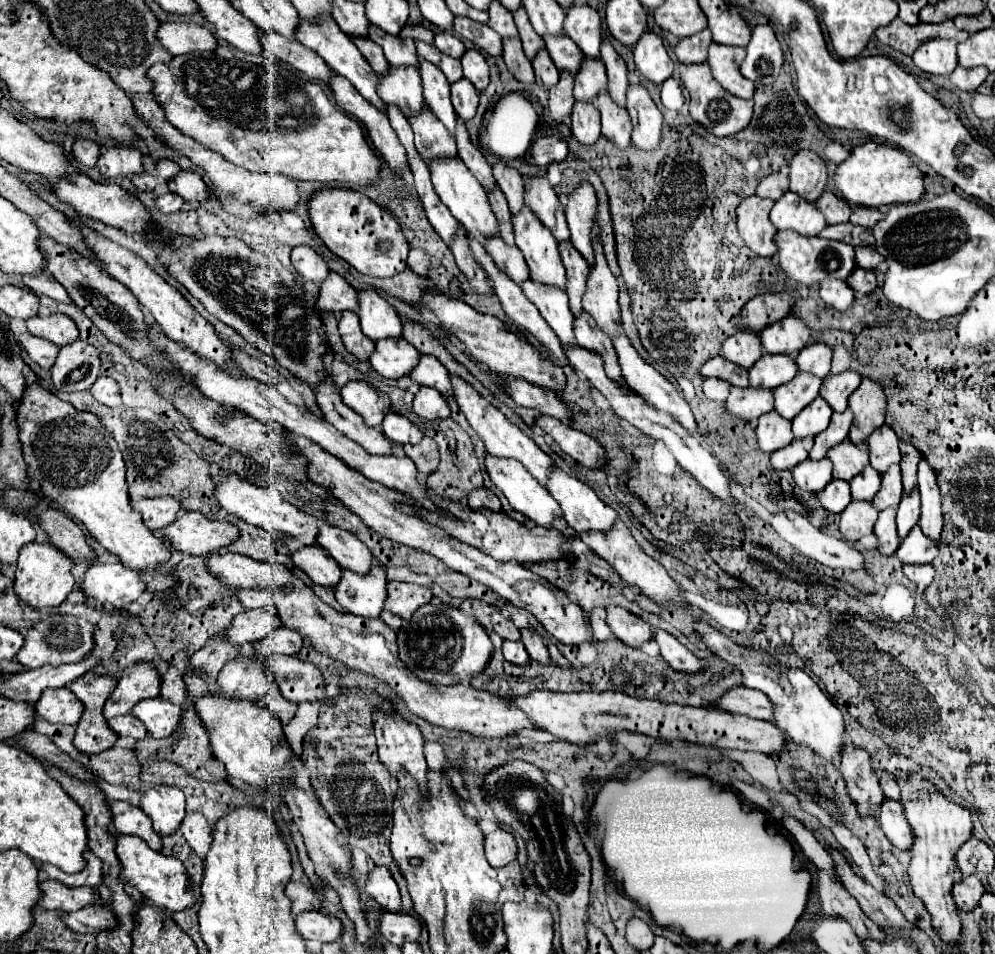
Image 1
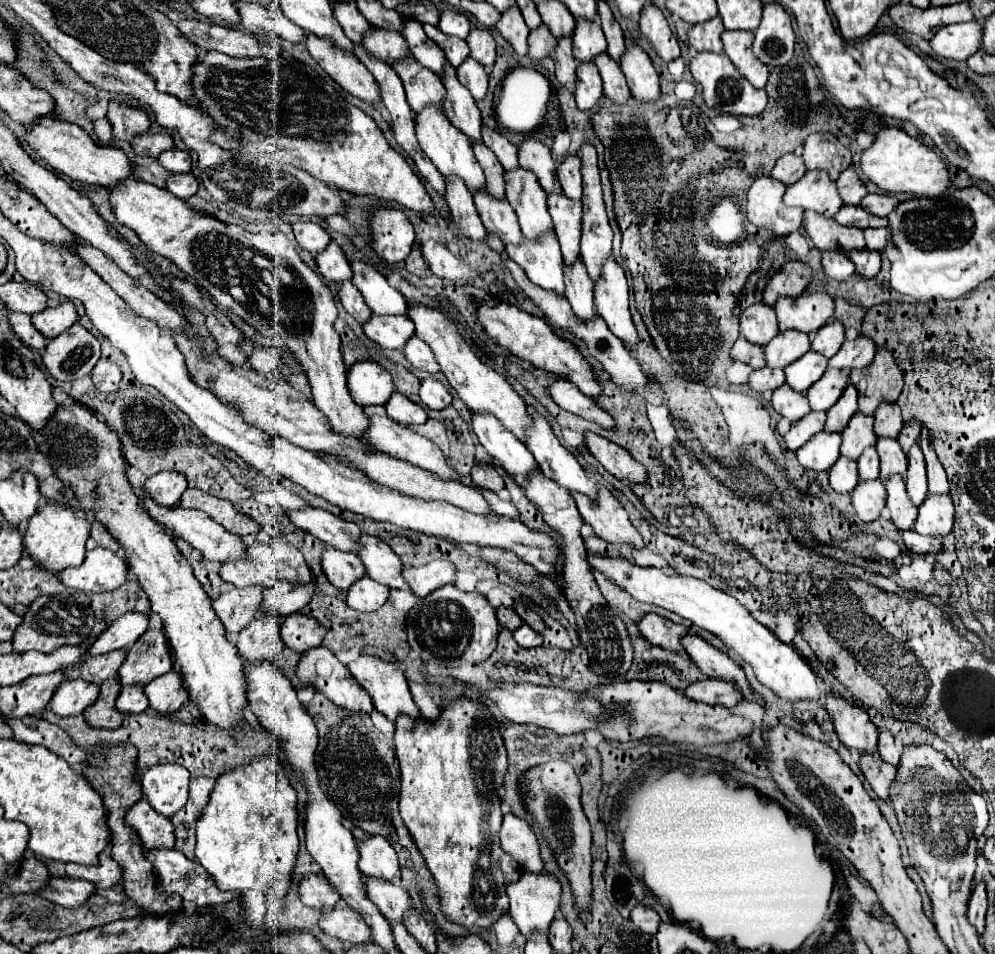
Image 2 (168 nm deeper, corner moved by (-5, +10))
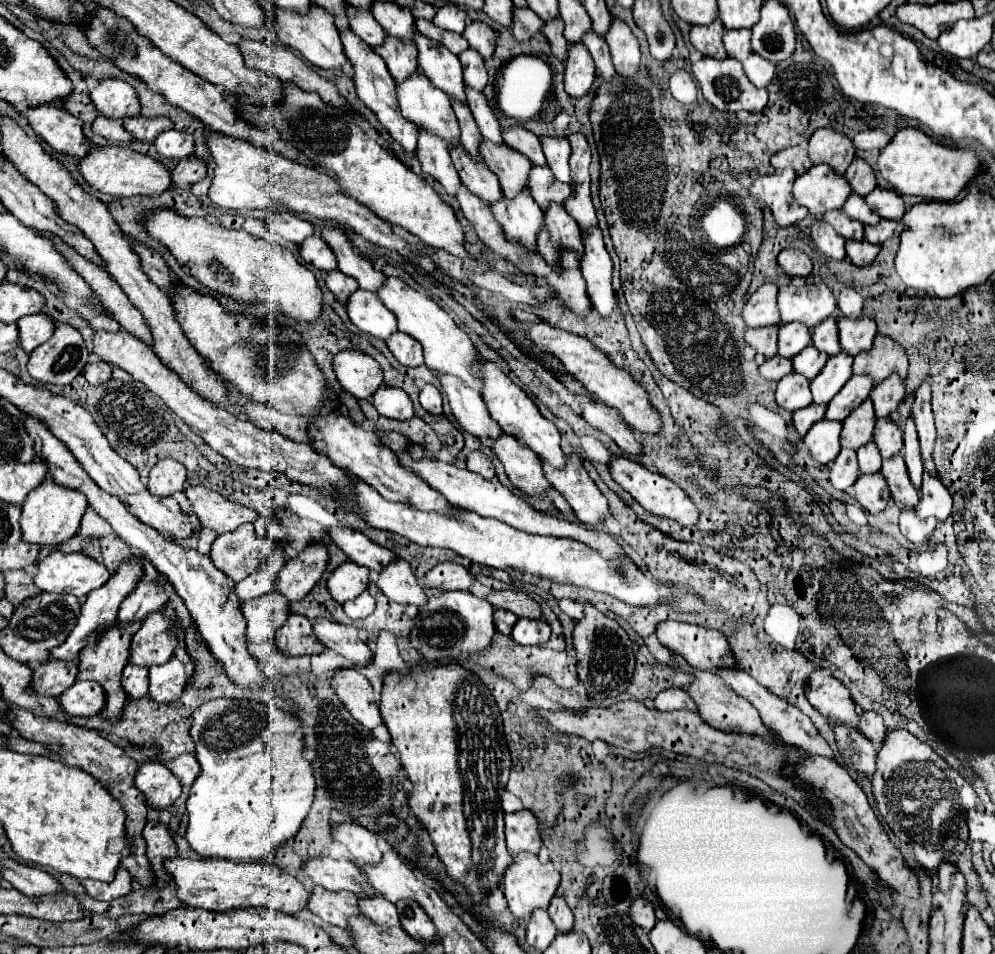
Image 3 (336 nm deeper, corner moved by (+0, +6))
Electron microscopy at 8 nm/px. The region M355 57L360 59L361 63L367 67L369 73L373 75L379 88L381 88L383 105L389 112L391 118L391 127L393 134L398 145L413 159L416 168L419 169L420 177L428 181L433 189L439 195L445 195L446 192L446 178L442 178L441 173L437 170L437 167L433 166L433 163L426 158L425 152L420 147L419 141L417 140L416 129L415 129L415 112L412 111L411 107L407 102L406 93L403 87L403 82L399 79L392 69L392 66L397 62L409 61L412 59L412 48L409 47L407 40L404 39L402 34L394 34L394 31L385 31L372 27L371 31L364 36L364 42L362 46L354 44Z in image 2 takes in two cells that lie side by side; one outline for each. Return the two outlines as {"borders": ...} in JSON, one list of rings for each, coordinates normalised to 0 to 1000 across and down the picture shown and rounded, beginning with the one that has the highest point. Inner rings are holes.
{"borders":[[[[374,28],[366,38],[364,49],[372,61],[378,65],[385,65],[388,69],[396,69],[399,65],[414,62],[414,50],[404,36],[396,36],[396,32],[387,32]]],[[[356,46],[357,50],[357,60],[362,62],[363,66],[369,70],[371,77],[375,79],[381,92],[383,92],[385,110],[387,114],[391,117],[391,123],[393,124],[393,133],[395,140],[397,140],[397,146],[400,152],[402,152],[405,157],[415,167],[418,176],[421,177],[422,186],[425,186],[426,189],[430,190],[435,198],[441,204],[447,204],[448,201],[448,187],[444,187],[443,181],[439,178],[439,175],[435,174],[435,171],[428,166],[427,159],[425,159],[424,154],[422,154],[421,148],[419,147],[418,135],[417,135],[417,117],[414,116],[413,112],[409,107],[408,97],[405,91],[405,86],[401,83],[394,72],[394,69],[388,69],[385,65],[378,65],[376,61],[372,61],[371,57],[368,57],[367,51],[364,48],[359,48]]]]}

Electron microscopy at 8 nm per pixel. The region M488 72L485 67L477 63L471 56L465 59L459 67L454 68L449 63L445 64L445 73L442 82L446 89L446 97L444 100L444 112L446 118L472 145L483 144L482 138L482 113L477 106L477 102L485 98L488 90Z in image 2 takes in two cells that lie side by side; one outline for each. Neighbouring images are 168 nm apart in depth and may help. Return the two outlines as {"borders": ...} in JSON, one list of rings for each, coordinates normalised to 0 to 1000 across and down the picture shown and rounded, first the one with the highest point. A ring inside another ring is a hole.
{"borders":[[[[473,59],[458,70],[460,85],[472,96],[478,107],[487,103],[490,94],[490,75]]],[[[447,67],[444,86],[448,93],[446,117],[448,124],[474,152],[485,151],[484,118],[472,96],[460,85],[458,71]]]]}

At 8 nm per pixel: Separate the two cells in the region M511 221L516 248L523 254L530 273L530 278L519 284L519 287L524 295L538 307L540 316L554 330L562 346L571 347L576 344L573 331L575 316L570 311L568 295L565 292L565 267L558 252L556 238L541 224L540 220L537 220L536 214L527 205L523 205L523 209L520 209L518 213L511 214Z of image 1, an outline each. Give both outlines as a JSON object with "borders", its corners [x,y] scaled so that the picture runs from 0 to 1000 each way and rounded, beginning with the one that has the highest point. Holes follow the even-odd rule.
{"borders":[[[[530,215],[519,224],[514,224],[514,232],[518,247],[519,260],[523,261],[531,277],[533,291],[541,297],[548,298],[549,301],[560,301],[568,304],[569,287],[568,280],[561,264],[559,249],[555,247],[552,240],[540,231],[539,224]]],[[[535,291],[522,298],[522,301],[527,309],[541,322],[543,331],[557,346],[565,363],[578,362],[576,347],[578,331],[573,326],[571,309],[568,304],[560,301],[549,301],[548,298],[541,297]]]]}

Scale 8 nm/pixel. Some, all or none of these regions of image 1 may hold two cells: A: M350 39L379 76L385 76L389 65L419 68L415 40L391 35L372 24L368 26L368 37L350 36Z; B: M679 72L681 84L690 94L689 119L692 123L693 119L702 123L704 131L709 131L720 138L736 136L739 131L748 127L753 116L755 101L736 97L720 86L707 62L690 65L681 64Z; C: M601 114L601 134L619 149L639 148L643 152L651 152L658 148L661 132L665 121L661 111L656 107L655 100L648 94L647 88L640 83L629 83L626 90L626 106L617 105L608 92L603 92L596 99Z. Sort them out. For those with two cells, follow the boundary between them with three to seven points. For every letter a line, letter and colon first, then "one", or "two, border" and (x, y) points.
A: two, border (368, 37), (379, 46), (389, 64)
B: one
C: two, border (625, 107), (632, 126), (630, 134), (632, 146)

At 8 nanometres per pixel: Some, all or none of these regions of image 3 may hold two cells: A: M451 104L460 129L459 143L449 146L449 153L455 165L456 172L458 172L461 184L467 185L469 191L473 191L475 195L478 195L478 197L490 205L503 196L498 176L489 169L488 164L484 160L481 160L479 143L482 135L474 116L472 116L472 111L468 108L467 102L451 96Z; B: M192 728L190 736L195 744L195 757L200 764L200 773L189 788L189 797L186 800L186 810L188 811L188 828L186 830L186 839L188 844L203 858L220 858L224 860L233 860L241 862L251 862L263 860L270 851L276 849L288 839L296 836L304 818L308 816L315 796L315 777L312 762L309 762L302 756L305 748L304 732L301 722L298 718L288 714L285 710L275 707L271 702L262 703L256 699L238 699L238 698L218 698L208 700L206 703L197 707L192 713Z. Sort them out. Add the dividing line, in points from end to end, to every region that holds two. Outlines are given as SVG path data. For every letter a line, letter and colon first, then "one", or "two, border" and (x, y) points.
A: two, border (459, 142), (475, 158), (480, 160)
B: one

